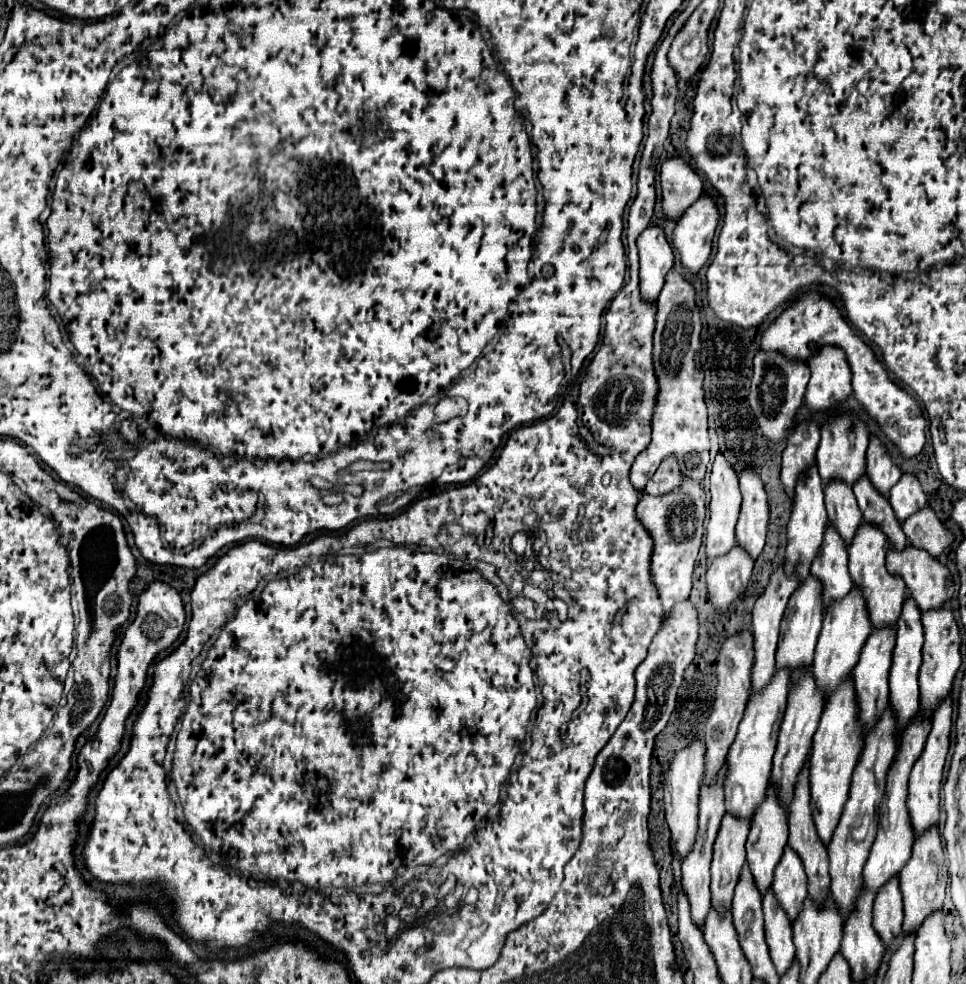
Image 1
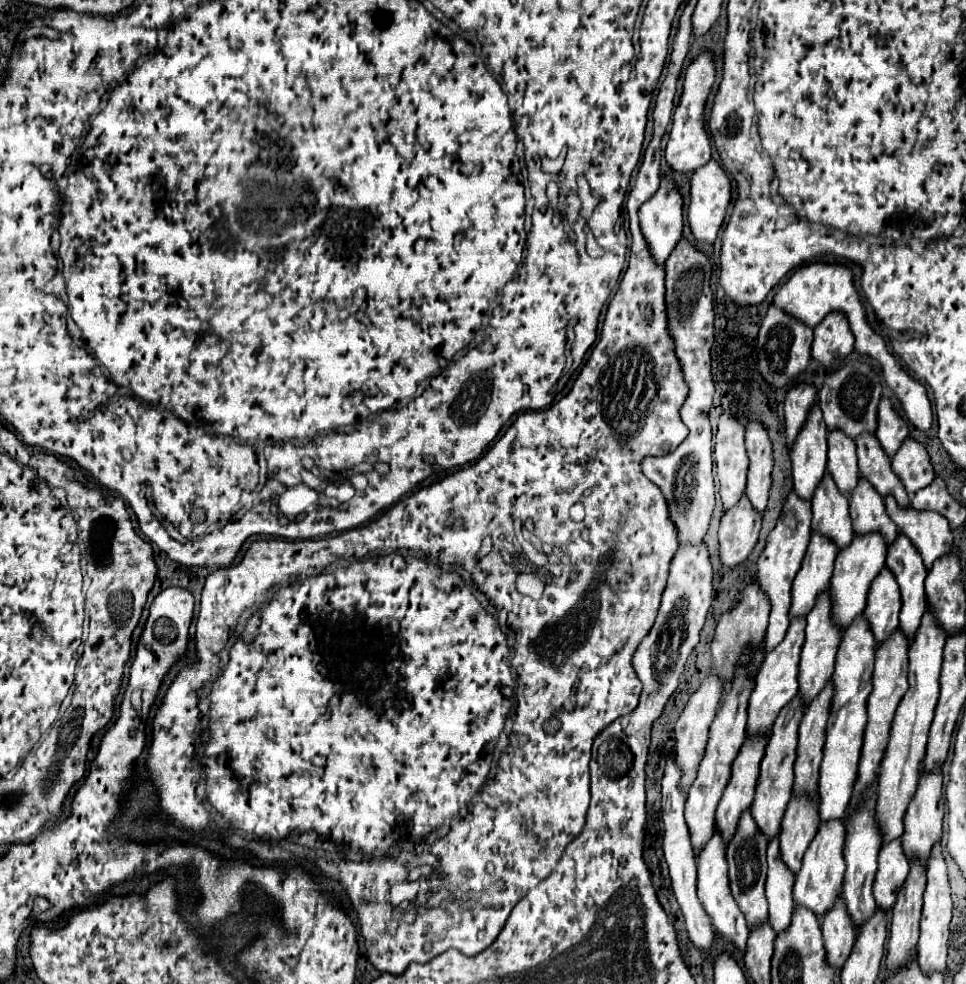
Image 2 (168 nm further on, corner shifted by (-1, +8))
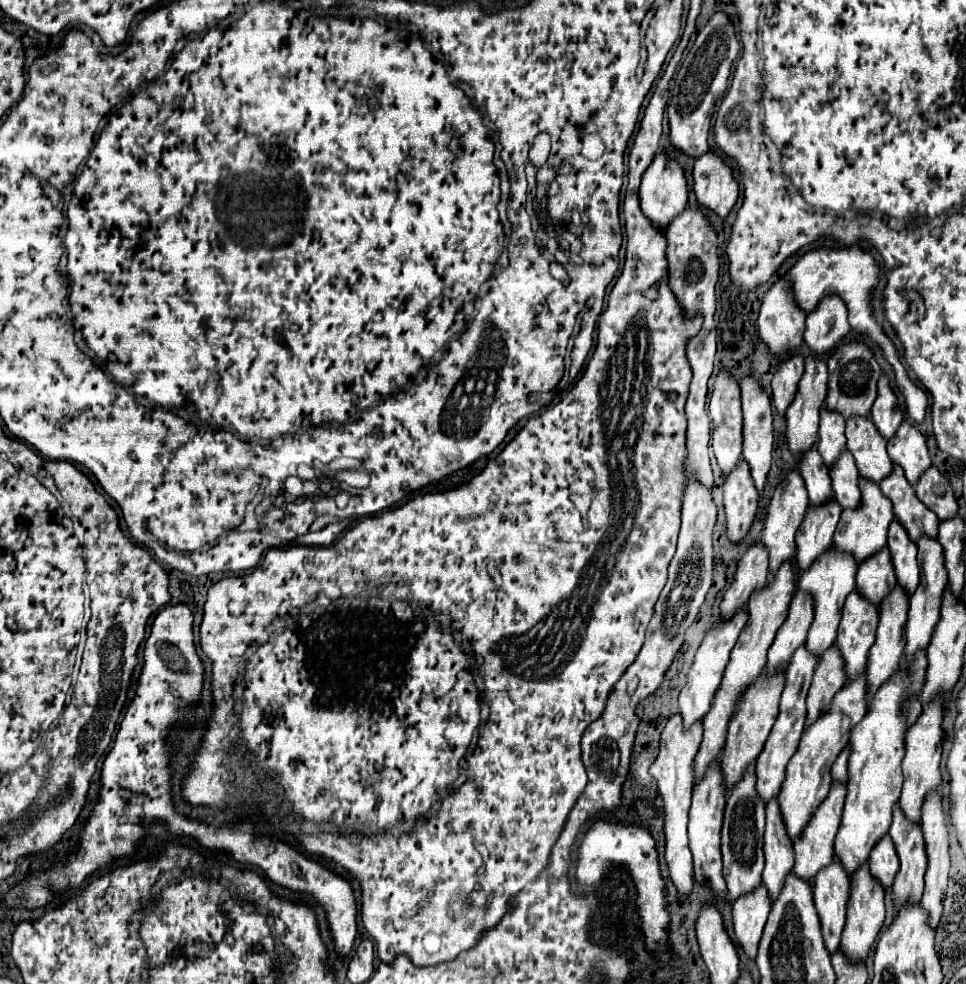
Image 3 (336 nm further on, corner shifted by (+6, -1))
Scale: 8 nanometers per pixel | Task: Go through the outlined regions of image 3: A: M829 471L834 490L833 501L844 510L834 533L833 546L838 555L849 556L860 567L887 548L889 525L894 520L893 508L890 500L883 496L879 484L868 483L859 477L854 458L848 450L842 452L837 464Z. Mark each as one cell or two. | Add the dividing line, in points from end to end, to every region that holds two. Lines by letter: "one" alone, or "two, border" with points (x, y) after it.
A: two, border (860, 478), (858, 482), (861, 492), (860, 506), (844, 511)

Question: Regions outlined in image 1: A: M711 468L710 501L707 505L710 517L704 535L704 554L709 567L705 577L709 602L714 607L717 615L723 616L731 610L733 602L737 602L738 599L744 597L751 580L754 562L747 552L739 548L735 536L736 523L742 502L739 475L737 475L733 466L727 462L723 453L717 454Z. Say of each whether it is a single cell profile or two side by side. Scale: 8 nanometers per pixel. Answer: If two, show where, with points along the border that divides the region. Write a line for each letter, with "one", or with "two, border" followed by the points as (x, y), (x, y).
A: two, border (736, 545), (724, 555), (716, 556), (708, 563)

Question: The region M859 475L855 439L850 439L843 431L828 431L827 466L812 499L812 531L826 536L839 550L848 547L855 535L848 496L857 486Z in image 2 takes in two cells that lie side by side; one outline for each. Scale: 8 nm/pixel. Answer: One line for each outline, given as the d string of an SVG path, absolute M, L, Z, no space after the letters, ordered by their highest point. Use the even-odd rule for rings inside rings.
M828 431L826 469L838 491L847 497L852 495L860 475L855 439L850 439L843 431Z
M828 469L813 493L812 531L826 536L839 550L848 547L855 535L848 497L838 491Z

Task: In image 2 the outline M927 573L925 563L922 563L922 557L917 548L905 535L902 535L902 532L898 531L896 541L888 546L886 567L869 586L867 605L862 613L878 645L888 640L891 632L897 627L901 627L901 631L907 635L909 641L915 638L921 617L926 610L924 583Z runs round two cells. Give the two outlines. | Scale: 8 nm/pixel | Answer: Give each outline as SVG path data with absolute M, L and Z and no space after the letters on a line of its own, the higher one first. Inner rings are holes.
M898 531L896 541L888 546L886 567L891 569L894 579L898 582L898 588L900 588L902 607L898 617L899 627L907 635L909 641L912 641L917 633L921 617L926 610L927 601L924 583L928 571L926 571L925 563L922 563L922 557L919 555L917 548L900 531Z
M884 567L869 586L867 605L862 613L878 645L888 640L891 632L899 627L901 607L902 598L898 582L894 579L891 569Z

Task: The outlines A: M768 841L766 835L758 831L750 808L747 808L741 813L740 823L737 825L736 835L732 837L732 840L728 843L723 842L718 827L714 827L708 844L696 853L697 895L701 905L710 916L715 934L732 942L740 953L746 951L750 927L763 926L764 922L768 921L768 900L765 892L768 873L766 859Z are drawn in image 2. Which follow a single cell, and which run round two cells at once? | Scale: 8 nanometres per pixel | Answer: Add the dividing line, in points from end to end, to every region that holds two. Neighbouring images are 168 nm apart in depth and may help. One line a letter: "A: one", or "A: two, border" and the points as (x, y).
A: two, border (726, 843), (725, 859), (730, 894), (736, 901), (749, 927)

